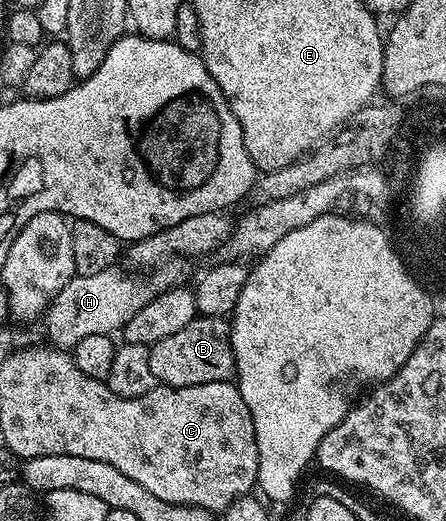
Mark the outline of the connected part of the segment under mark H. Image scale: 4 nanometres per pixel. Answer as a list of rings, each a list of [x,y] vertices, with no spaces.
[[[164,266],[156,271],[158,274],[154,278],[128,274],[122,268],[95,272],[95,276],[75,276],[57,293],[43,315],[45,334],[49,337],[46,339],[57,349],[69,352],[86,336],[112,335],[113,330],[120,331],[127,320],[131,320],[131,316],[143,308],[143,304],[151,301],[154,294],[162,294],[182,281],[179,267]]]

